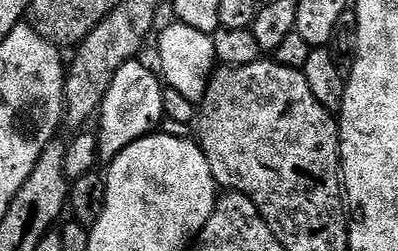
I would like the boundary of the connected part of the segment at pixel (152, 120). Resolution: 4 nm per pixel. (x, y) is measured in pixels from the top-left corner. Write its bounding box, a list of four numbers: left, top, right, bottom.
[97,59,164,162]

